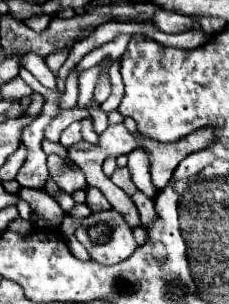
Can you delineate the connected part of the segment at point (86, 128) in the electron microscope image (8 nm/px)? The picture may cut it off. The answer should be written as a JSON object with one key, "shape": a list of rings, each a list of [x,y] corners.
{"shape":[[[91,117],[81,119],[81,133],[83,139],[89,141],[89,143],[97,143],[99,140],[99,135],[95,133],[95,129],[93,129],[93,125],[91,125]]]}

